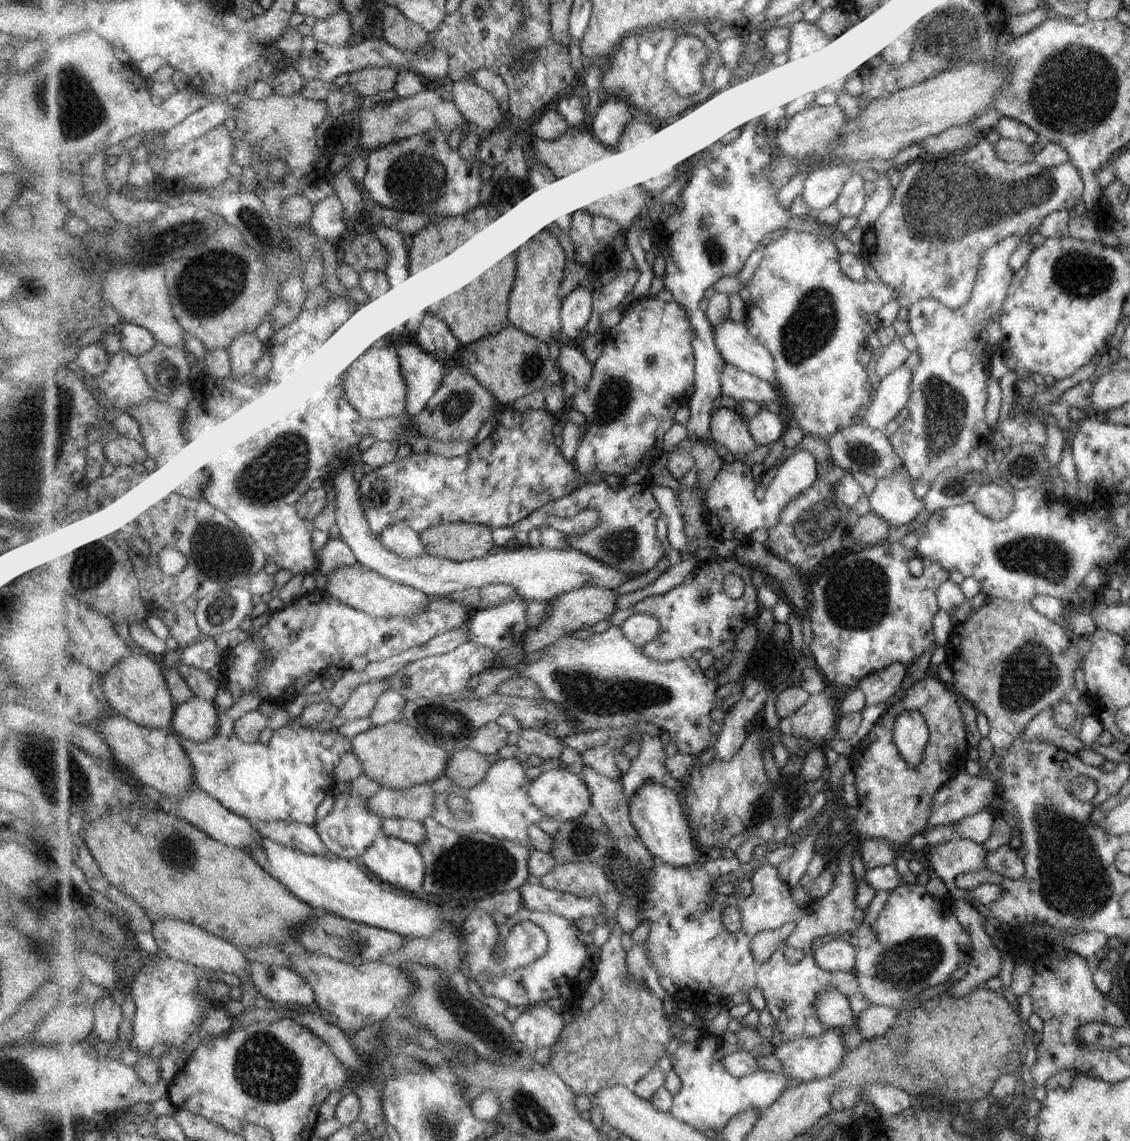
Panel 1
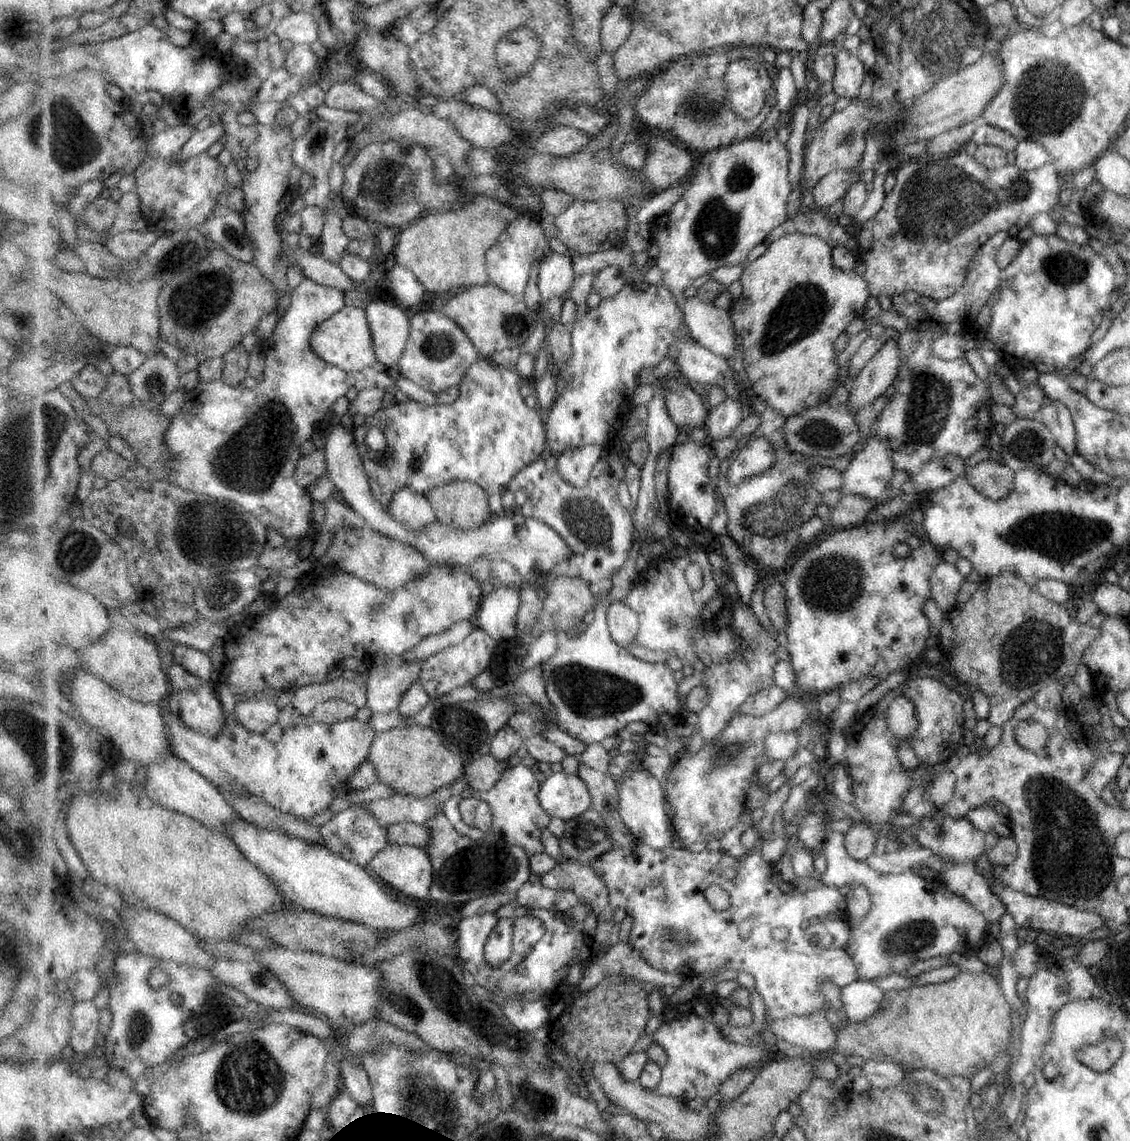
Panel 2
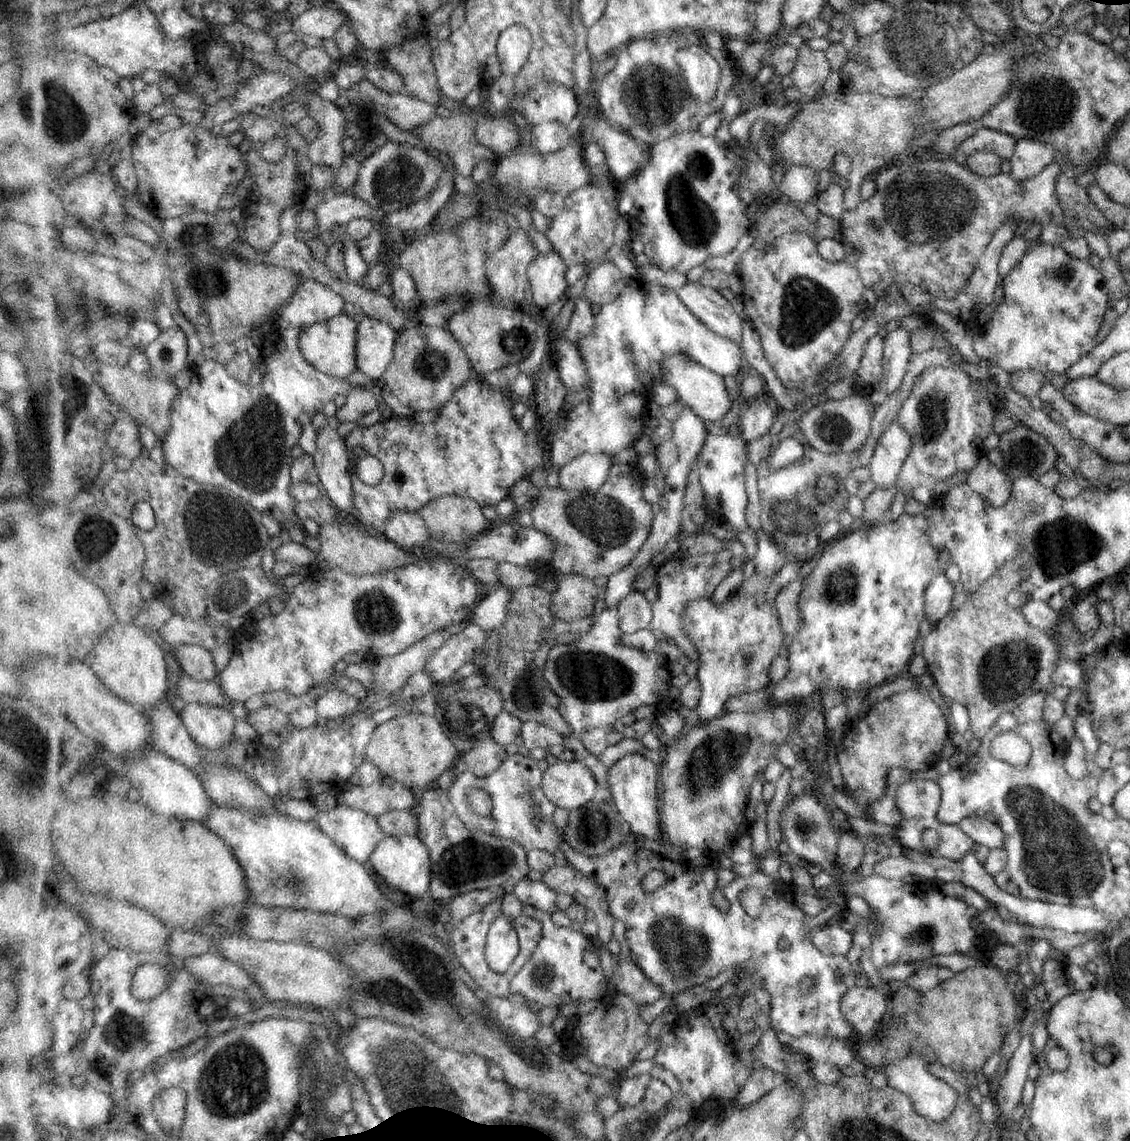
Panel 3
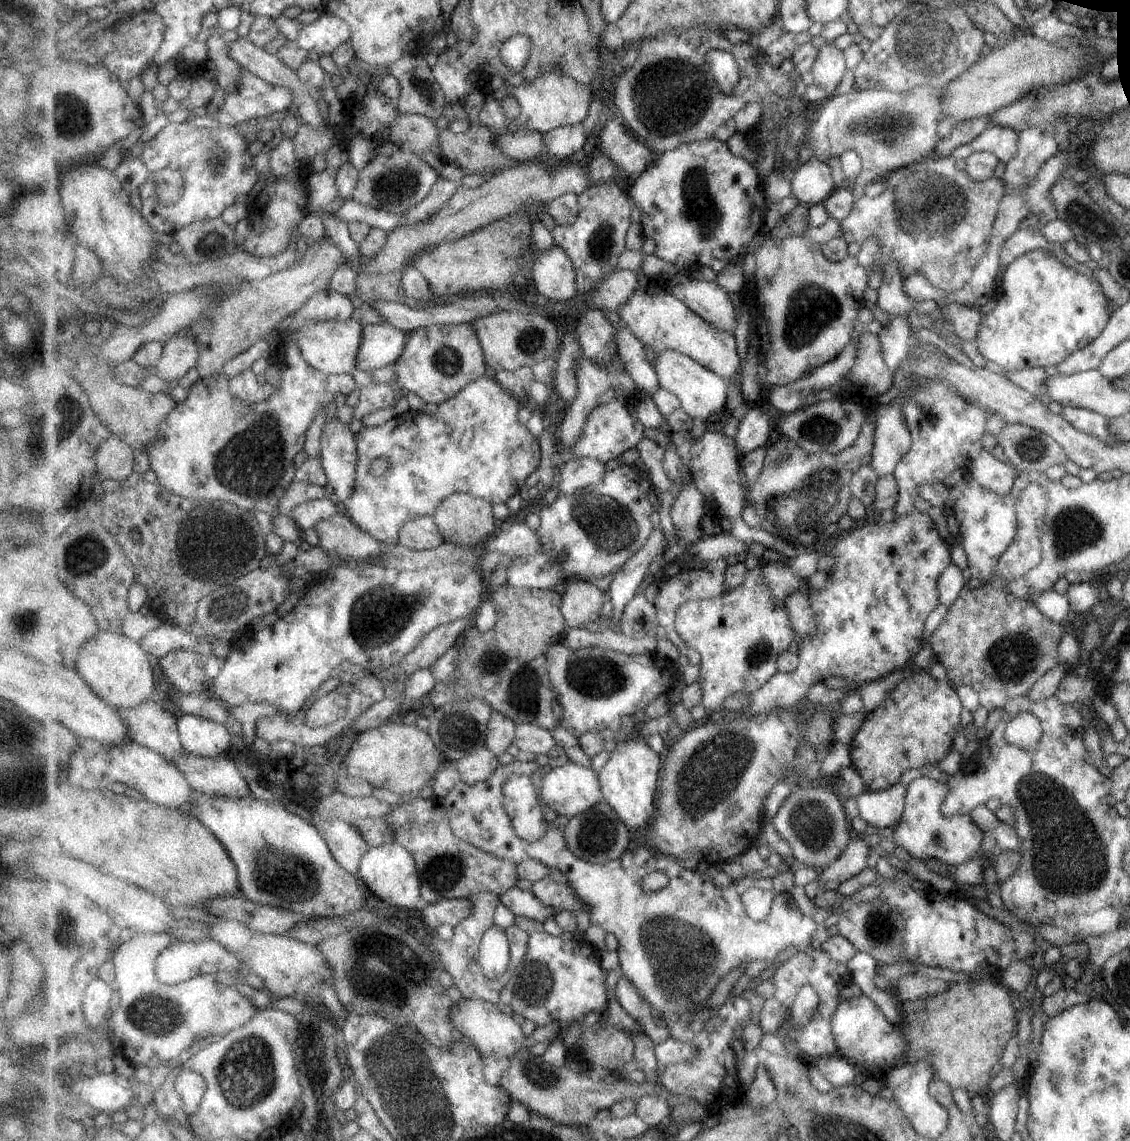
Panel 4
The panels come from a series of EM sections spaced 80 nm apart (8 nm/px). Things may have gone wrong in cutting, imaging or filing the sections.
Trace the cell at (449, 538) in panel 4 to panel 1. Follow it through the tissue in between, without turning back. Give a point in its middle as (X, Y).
(460, 541)

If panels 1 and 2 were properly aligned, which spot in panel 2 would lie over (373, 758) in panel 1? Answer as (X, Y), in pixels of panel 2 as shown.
(393, 760)

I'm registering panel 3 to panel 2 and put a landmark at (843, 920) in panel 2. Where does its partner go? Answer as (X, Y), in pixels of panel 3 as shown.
(843, 926)

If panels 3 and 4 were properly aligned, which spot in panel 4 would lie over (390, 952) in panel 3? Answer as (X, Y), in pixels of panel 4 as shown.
(384, 955)

